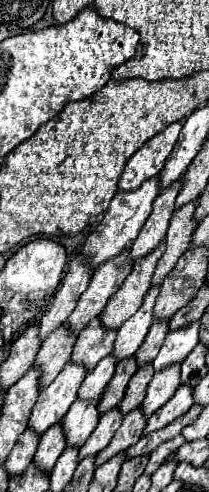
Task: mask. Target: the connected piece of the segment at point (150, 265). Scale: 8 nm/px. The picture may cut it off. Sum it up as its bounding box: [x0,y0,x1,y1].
[101,243,165,331]

